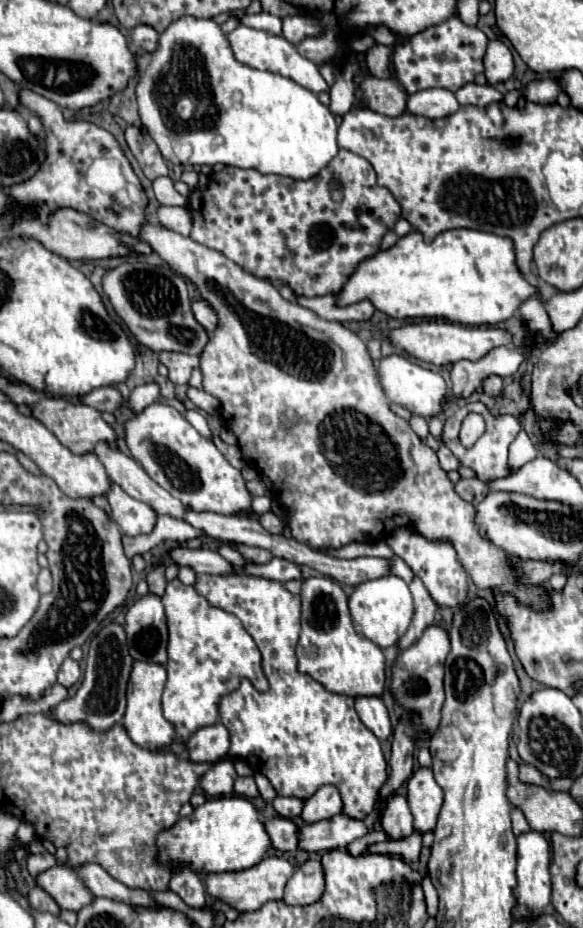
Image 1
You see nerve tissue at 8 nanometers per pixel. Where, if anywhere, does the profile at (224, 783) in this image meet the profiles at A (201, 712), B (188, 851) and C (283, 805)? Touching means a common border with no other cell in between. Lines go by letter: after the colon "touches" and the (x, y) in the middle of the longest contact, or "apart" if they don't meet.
A: apart
B: touches (220, 796)
C: apart

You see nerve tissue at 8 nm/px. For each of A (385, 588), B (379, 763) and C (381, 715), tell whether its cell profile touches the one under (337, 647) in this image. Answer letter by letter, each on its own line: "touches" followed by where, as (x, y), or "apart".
A: touches (356, 629)
B: touches (297, 658)
C: touches (367, 695)

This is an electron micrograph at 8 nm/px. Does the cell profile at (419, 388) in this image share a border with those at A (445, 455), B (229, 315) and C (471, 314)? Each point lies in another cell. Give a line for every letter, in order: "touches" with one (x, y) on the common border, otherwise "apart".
A: apart
B: touches (381, 384)
C: apart

